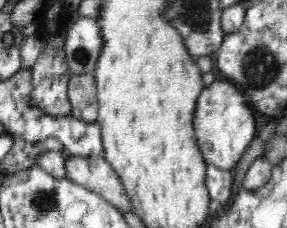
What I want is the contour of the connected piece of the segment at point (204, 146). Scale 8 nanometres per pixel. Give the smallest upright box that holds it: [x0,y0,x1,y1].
[193,81,257,172]

